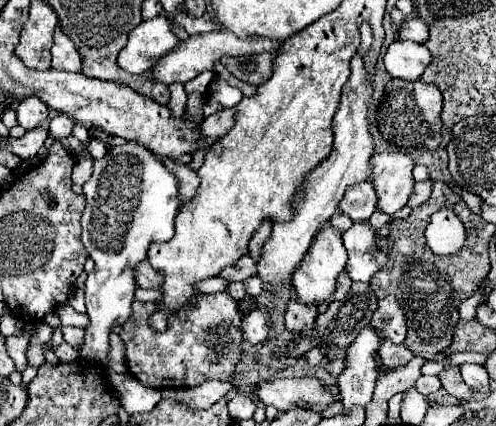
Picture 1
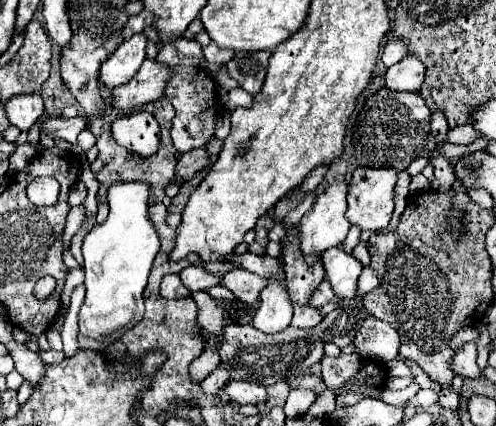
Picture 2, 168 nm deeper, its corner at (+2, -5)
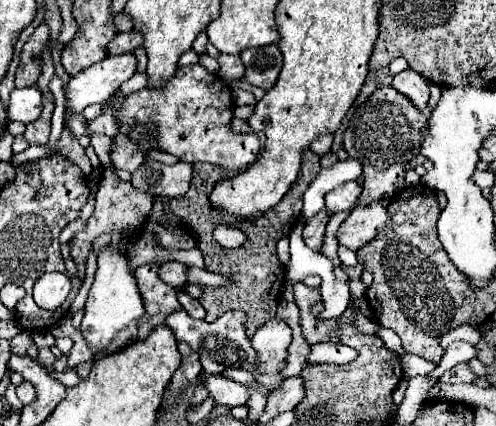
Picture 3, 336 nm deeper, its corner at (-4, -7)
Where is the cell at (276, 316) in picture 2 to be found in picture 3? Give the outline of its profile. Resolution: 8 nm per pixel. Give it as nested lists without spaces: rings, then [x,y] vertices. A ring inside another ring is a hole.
[[[273,316],[255,332],[251,342],[259,356],[259,372],[255,374],[255,380],[269,390],[275,390],[283,382],[283,376],[279,376],[279,368],[283,368],[283,360],[287,358],[291,328],[285,320]]]

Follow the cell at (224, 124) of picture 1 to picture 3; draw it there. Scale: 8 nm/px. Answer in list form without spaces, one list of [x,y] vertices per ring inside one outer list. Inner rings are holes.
[[[147,160],[139,166],[133,174],[133,186],[155,196],[169,196],[179,198],[187,192],[191,184],[191,170],[189,162],[177,162],[173,166],[161,164],[157,160]]]

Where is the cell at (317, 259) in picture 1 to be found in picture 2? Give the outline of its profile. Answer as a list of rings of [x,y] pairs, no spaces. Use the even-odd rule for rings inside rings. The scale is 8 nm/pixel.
[[[339,180],[339,182],[333,182],[329,184],[315,200],[313,208],[309,212],[305,212],[305,216],[301,218],[301,224],[299,224],[299,232],[301,232],[301,246],[303,246],[303,254],[305,254],[305,260],[311,264],[315,260],[315,254],[321,256],[323,250],[327,248],[333,248],[337,246],[339,242],[345,240],[347,232],[349,232],[349,222],[345,222],[345,210],[347,210],[347,192],[349,192],[349,186],[345,180]]]

